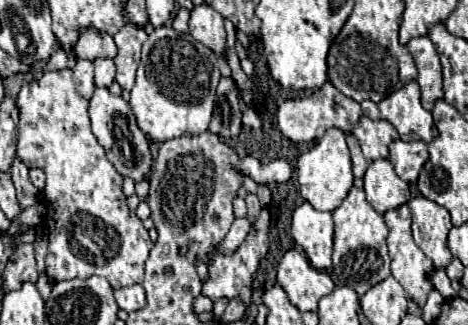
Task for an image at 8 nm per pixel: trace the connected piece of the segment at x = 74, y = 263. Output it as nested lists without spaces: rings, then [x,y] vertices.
[[[69,69],[63,71],[45,71],[39,79],[25,83],[17,97],[19,107],[19,135],[17,135],[17,157],[25,165],[33,165],[45,171],[45,189],[43,203],[47,207],[47,215],[43,227],[47,229],[47,275],[55,281],[65,281],[69,277],[105,277],[113,289],[135,285],[143,281],[143,267],[149,257],[153,241],[149,239],[147,229],[141,225],[141,219],[131,211],[125,203],[125,195],[121,191],[123,177],[115,173],[115,167],[107,161],[103,147],[95,141],[91,133],[89,121],[89,101],[79,97],[75,91],[73,73]]]

